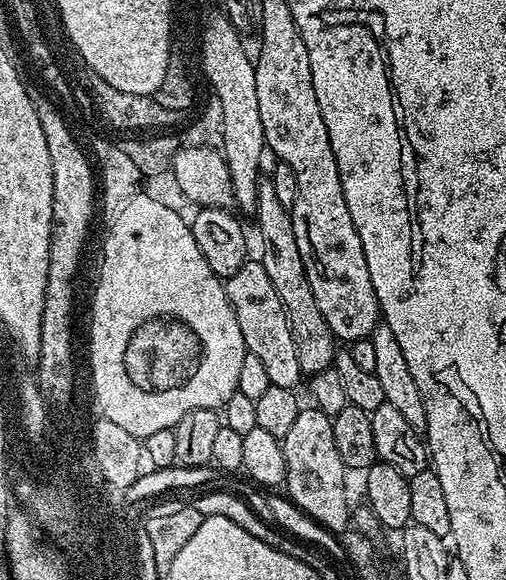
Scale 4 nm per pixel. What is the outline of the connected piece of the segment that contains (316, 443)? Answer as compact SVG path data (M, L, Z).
M301 409L298 413L298 417L294 417L294 425L290 430L284 434L282 440L282 446L284 449L284 460L286 461L286 473L284 474L283 486L288 487L286 490L287 498L291 499L293 503L296 503L303 511L311 517L316 523L321 523L327 531L333 533L343 533L349 530L350 527L350 504L348 505L348 487L344 484L344 475L346 475L346 468L342 461L342 457L339 456L338 446L334 443L334 429L332 428L332 419L325 413L325 411L318 411L315 409Z

